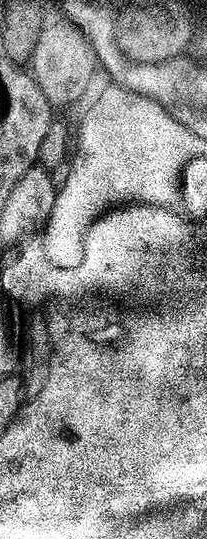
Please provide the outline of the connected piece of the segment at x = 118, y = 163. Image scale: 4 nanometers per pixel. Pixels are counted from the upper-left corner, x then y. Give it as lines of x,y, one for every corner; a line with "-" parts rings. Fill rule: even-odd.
111,85
88,109
79,131
77,127
73,154
69,159
72,168
66,186
55,193
51,217
45,224
47,232
43,235
41,250
46,253
47,260
57,269
73,269
73,265
78,265
83,252
85,229
99,218
101,209
122,204
124,201
134,201
139,205
174,204
179,191
179,176
188,160
187,142
188,133
184,127
180,123
173,123
154,100
136,95
118,85

